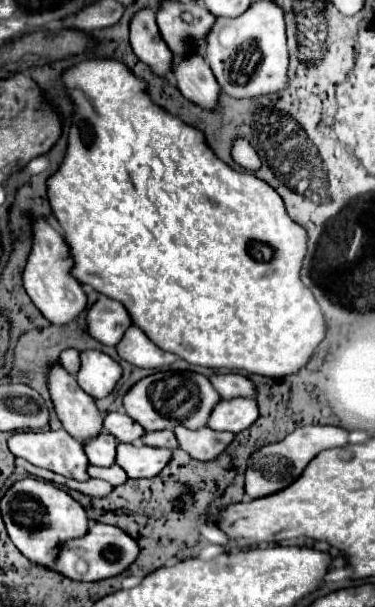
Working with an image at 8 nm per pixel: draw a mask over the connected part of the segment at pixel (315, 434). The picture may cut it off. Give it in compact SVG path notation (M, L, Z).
M305 425L305 427L299 427L293 433L289 433L283 441L265 445L263 449L259 449L255 453L255 457L249 459L247 475L245 475L247 495L251 499L259 499L259 497L267 497L267 495L273 495L273 493L285 489L287 485L295 483L301 477L303 469L313 461L313 457L317 457L317 453L321 453L325 449L333 449L333 447L343 447L343 445L347 445L347 441L349 441L349 431L343 427Z

